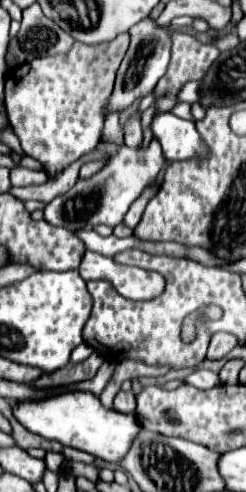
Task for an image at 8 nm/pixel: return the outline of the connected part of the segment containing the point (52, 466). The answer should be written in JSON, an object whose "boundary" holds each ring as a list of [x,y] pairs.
{"boundary":[[[46,453],[46,467],[54,473],[62,473],[64,467],[66,467],[66,459],[62,455],[56,455],[56,453]]]}

